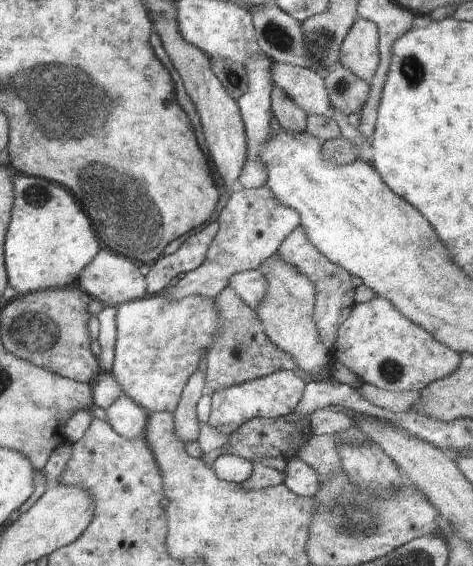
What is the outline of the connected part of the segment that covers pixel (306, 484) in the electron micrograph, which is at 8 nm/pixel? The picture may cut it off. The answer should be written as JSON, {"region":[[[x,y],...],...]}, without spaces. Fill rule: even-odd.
{"region":[[[298,455],[287,461],[287,471],[283,483],[295,494],[308,497],[314,497],[320,484],[317,471]]]}

